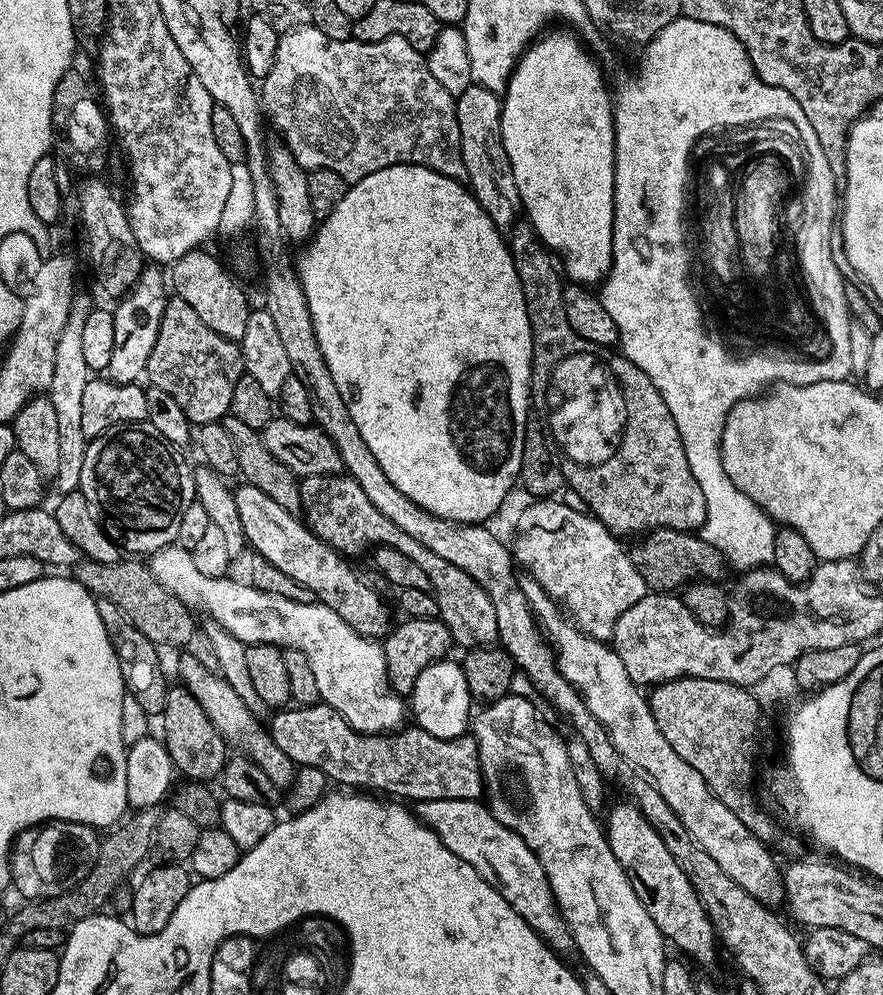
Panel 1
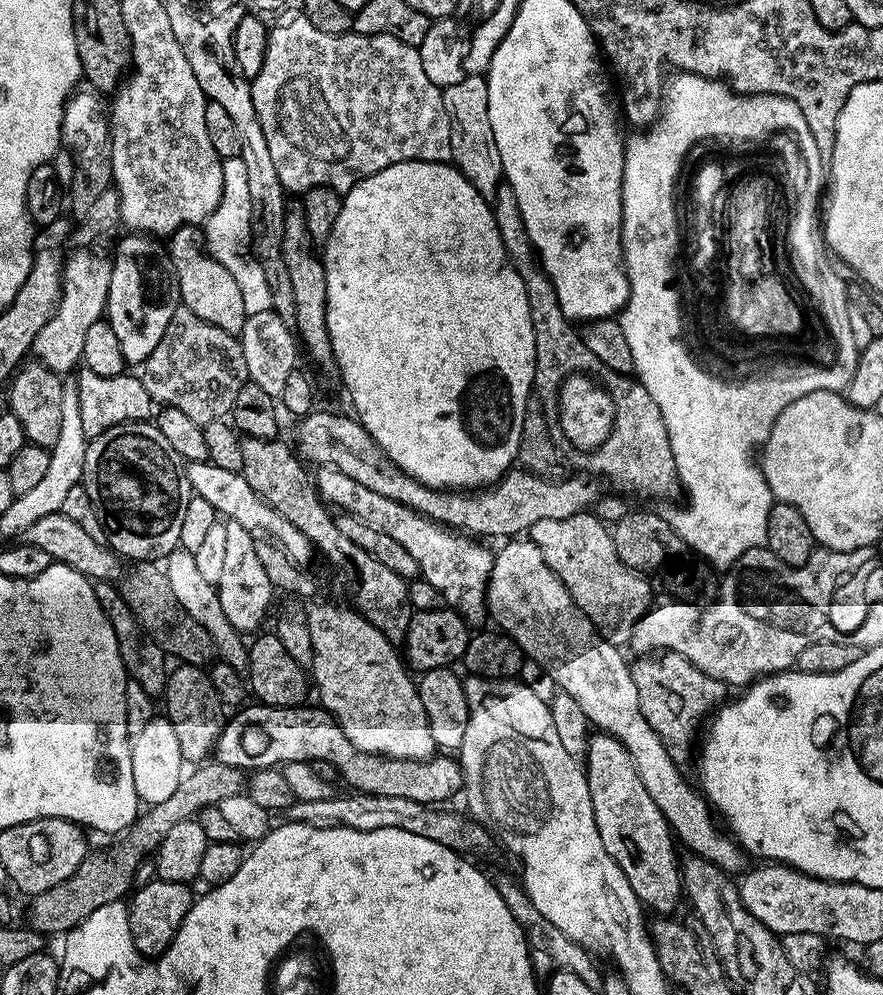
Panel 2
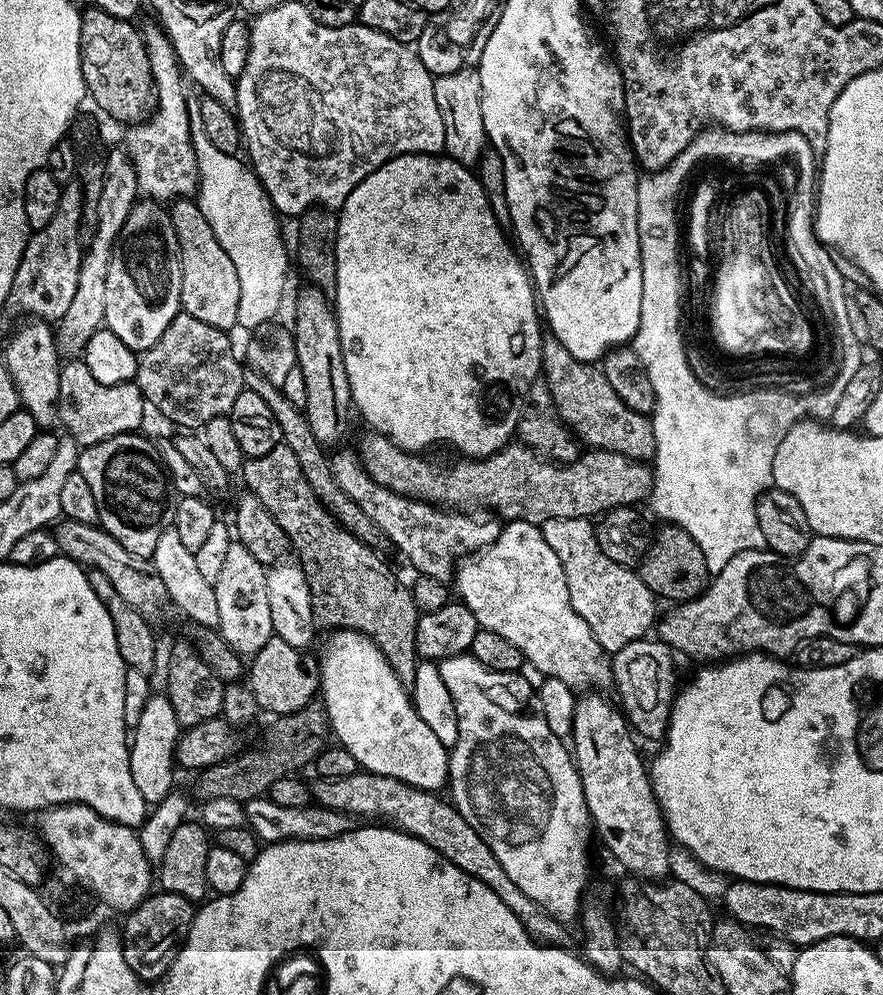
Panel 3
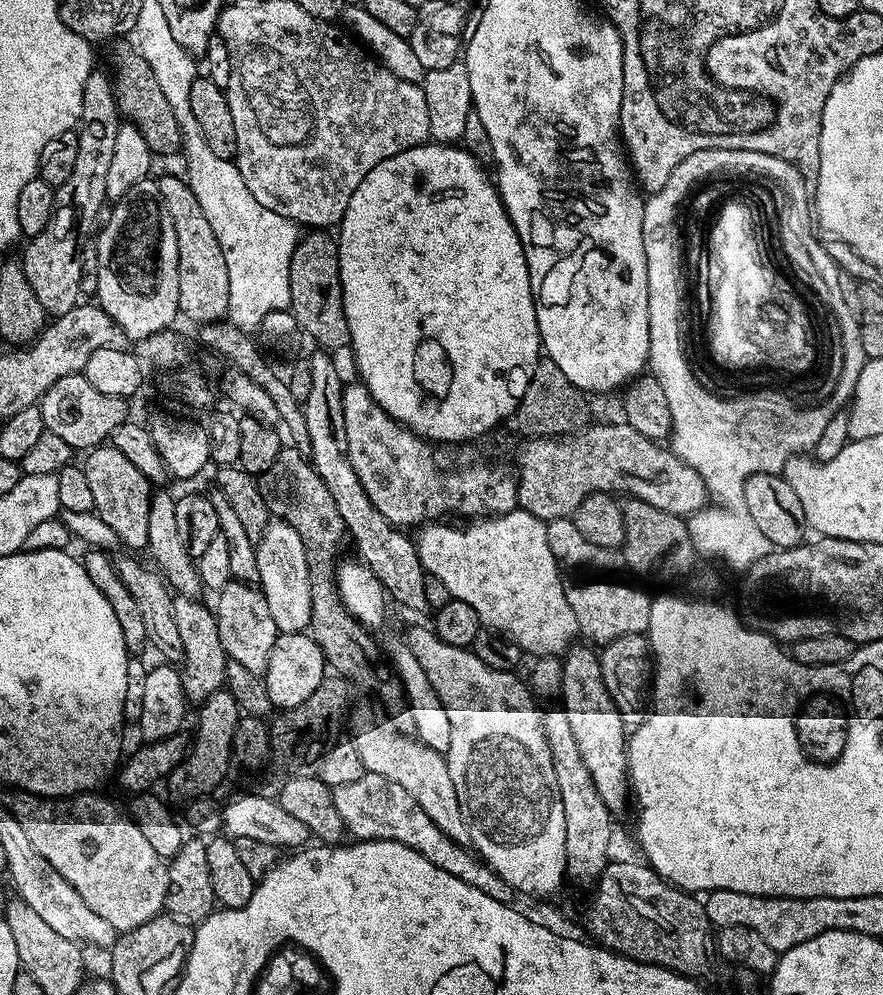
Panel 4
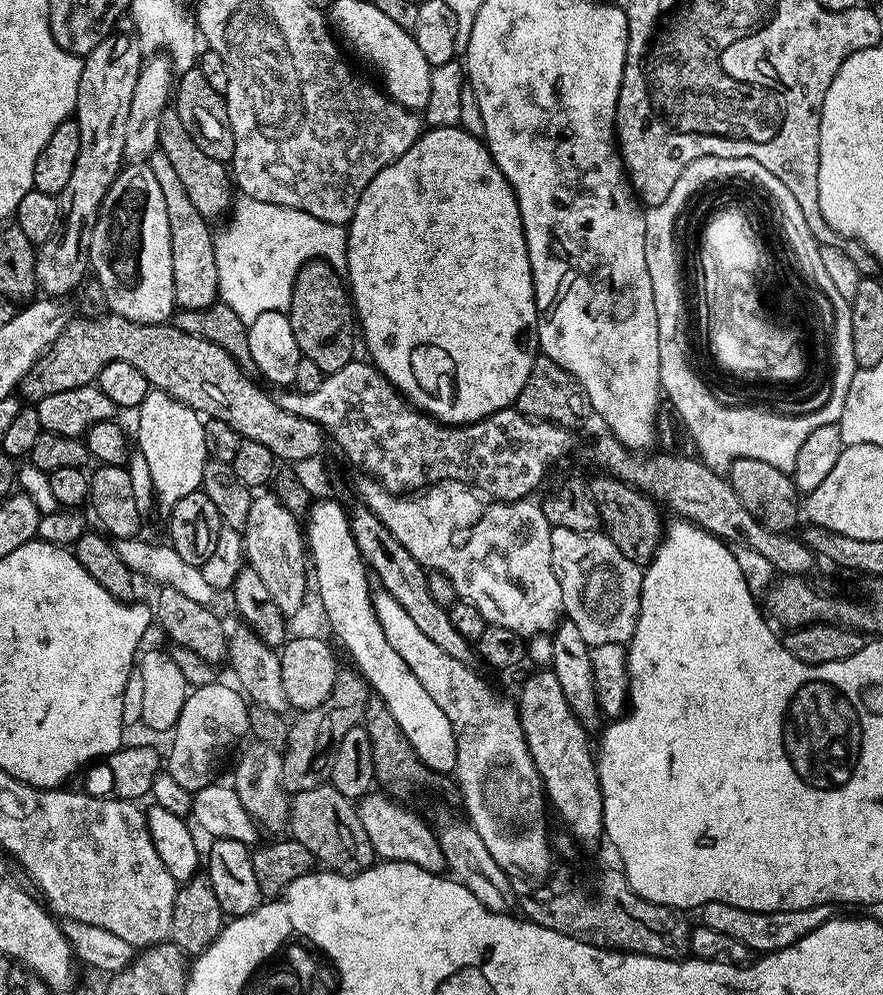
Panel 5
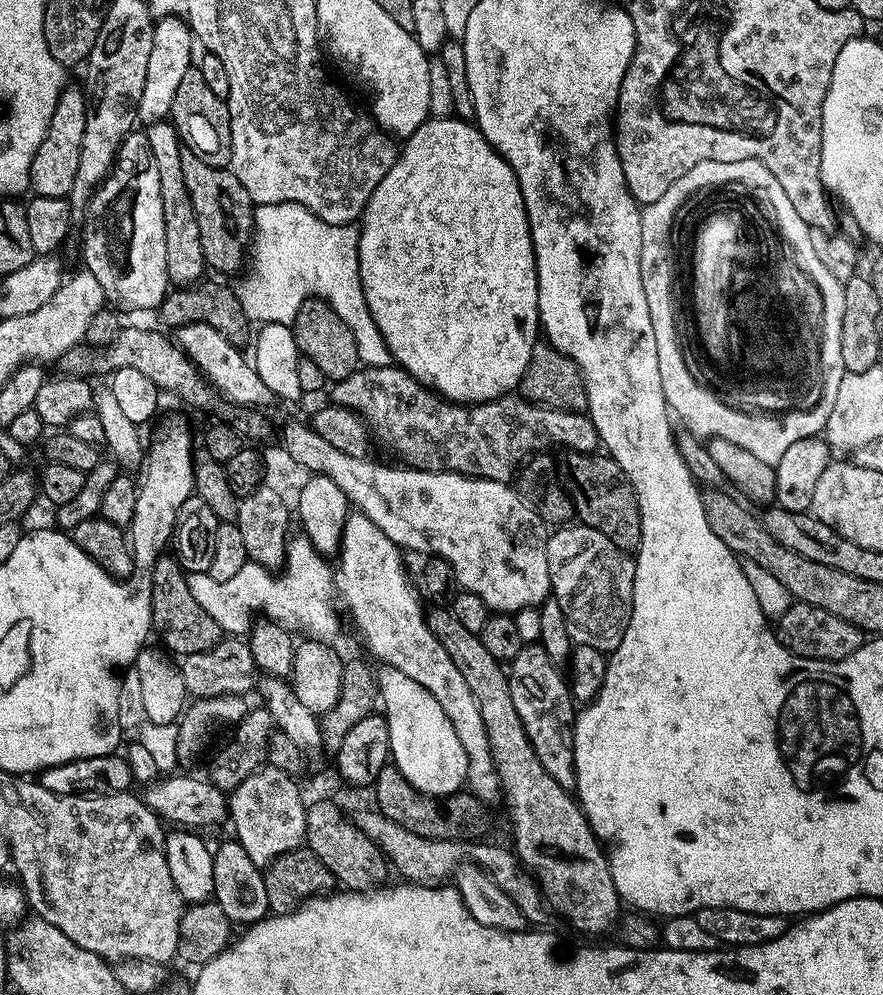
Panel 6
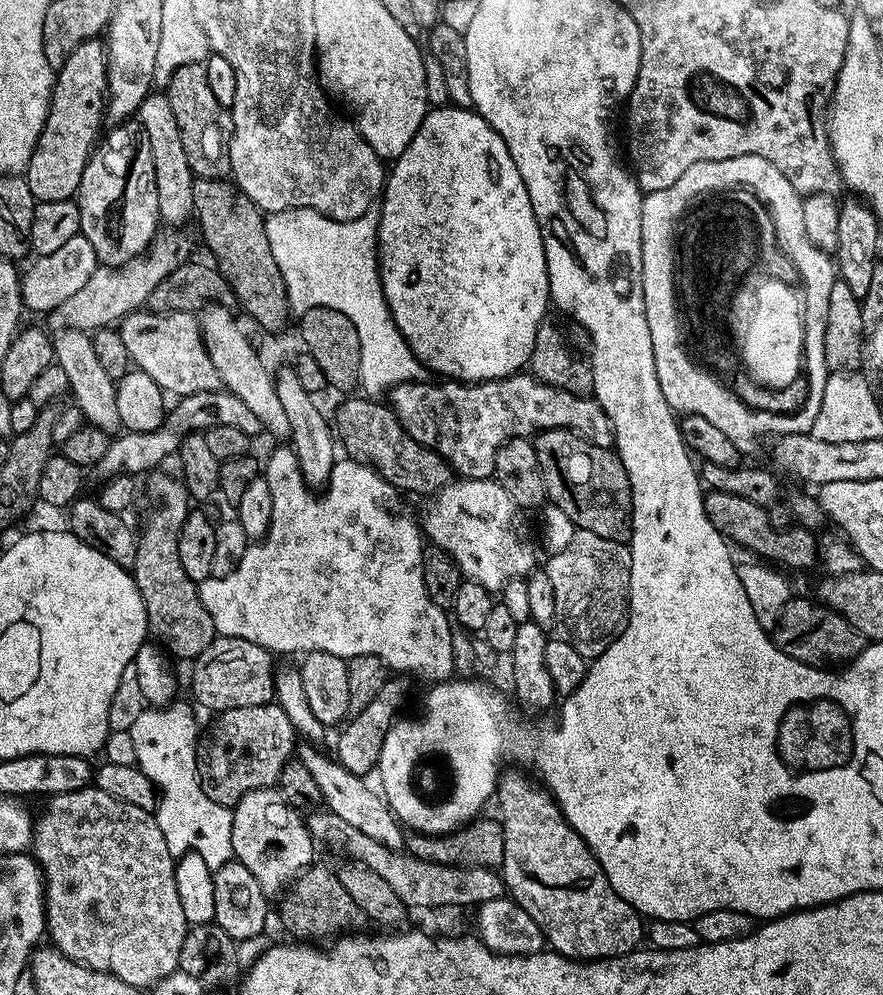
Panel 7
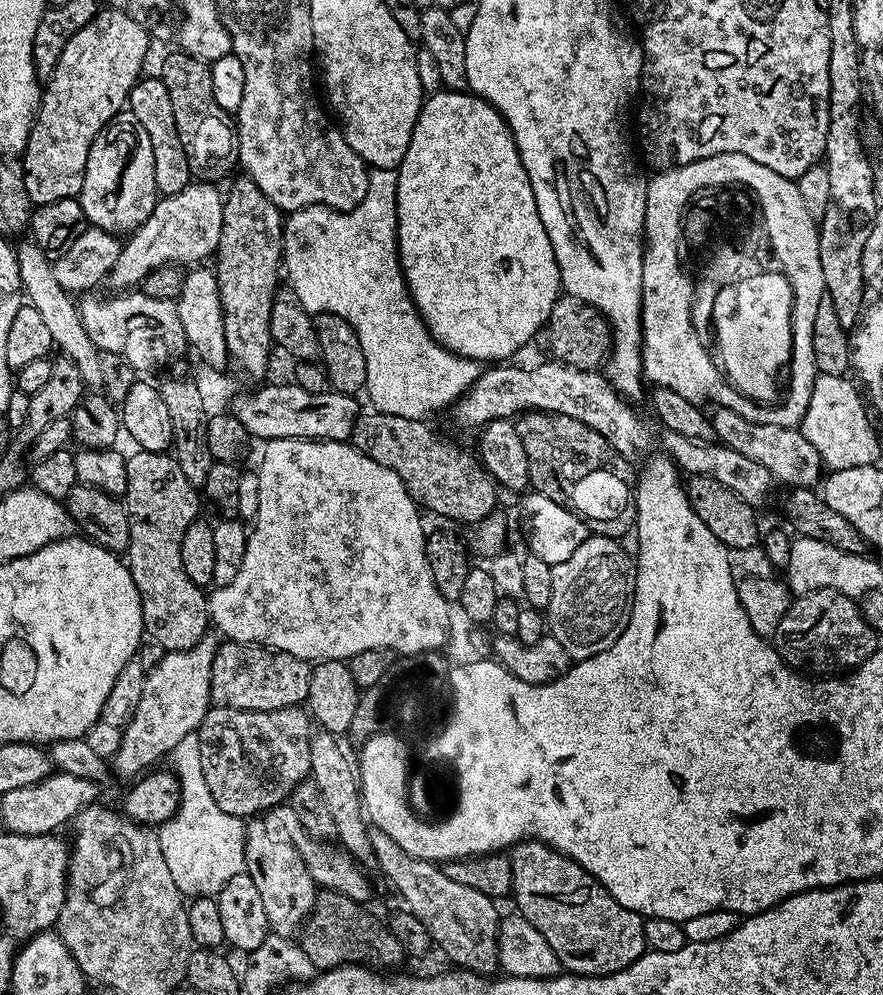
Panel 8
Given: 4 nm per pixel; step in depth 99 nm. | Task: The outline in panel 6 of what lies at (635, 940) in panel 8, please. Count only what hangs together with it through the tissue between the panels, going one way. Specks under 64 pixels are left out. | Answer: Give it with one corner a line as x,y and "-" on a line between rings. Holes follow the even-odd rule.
429,607
426,615
434,638
442,642
442,650
450,654
466,686
470,686
470,694
474,694
478,702
500,779
502,804
508,807
508,820
512,823
510,844
515,859
536,877
555,915
557,912
578,931
592,936
606,931
616,919
616,923
621,919
622,901
610,874
605,849
592,833
575,795
542,770
542,762
538,762
538,754
534,754
534,746
530,746
526,726
522,726
522,718
518,718
518,710
514,710
505,665
487,652
479,635
466,630
447,607

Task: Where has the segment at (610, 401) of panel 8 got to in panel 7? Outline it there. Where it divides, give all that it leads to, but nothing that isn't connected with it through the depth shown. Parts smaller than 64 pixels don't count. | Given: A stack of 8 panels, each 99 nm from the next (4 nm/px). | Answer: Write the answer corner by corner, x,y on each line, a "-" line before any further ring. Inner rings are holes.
531,374
507,376
501,380
484,380
481,384
449,379
440,382
444,384
424,383
412,380
408,384
394,386
390,393
391,410
406,434
414,438
414,442
437,452
453,473
465,480
489,479
494,470
494,458
498,458
498,450
507,440
512,440
515,436
532,438
545,428
568,428
594,446
612,448
614,444
610,418
591,395
579,396
566,390
557,390
554,386
543,384

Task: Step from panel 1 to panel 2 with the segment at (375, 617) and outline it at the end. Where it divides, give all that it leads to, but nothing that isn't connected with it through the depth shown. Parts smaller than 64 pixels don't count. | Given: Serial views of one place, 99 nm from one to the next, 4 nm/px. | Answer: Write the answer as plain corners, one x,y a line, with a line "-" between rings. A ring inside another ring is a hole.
209,460
187,461
184,469
188,480
188,487
192,489
195,495
206,498
206,502
210,502
210,506
214,506
216,513
223,517
224,520
233,520
238,522
238,526
242,526
247,532
257,532
271,538
280,545
280,548
295,564
301,566
310,565
312,556
314,557
312,543
302,534
302,530
298,530
296,526
286,522
286,518
282,518
282,514
278,514
273,510
257,494
254,486
250,486
250,482
246,482
246,478
240,472
214,466

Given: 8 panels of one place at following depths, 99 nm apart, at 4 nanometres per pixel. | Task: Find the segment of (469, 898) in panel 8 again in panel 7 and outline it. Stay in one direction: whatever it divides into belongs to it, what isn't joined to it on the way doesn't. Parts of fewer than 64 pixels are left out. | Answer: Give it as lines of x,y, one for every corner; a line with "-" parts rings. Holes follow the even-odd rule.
301,743
298,748
298,759
302,762
302,766
306,766
306,770
310,770
314,782
318,782
323,807
328,807
333,817
350,822
350,826
355,826
358,830
362,830
362,834
374,838
374,842
382,842
382,846
387,848
403,849
405,829
388,807
383,795
375,787
372,789
367,784
369,782
367,779
350,773
336,758
331,755
328,757
326,753
319,752
316,748
319,747
315,743

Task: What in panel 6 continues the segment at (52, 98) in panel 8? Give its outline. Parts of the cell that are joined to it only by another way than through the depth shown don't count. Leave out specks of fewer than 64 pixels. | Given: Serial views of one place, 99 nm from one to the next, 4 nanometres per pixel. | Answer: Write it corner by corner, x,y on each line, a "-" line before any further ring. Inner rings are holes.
65,87
58,98
58,106
54,106
54,118
50,118
50,126
46,130
46,138
42,138
42,146
38,146
38,154
34,154
34,162
30,162
28,182
31,191
46,198
67,197
74,186
74,177
78,171
78,158
82,155
82,134
86,131
86,110
88,101
83,87

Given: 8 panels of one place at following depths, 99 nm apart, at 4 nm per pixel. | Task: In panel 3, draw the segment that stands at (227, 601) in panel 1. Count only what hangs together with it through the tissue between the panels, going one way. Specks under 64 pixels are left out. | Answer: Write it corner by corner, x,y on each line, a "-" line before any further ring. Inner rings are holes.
349,628
333,631
324,644
324,653
319,653
320,690
322,707
328,714
330,732
338,744
355,758
365,772
398,778
415,788
439,793
440,787
448,784
449,749
434,735
434,730
422,722
409,689
398,678
382,650
368,636

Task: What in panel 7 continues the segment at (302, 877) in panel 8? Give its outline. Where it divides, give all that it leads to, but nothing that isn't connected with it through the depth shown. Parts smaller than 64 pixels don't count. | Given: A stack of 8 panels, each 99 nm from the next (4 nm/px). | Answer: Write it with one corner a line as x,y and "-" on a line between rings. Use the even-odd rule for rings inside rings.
279,787
250,790
231,809
233,814
233,857
258,881
264,895
276,898
301,872
311,868
312,836
304,825
301,813
286,798
282,798

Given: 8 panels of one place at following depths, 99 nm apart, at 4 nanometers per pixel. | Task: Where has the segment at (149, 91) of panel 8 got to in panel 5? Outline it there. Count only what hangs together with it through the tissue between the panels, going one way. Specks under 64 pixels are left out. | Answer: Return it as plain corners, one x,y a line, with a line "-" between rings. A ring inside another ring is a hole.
155,151
148,157
146,163
154,170
154,178
158,178
158,186
162,190
162,198
166,198
166,218
170,222
170,254
174,266
174,298
176,308
202,310
217,303
218,262
214,262
214,232
209,221
198,214
198,206
190,202
190,194
182,186
170,158
162,151

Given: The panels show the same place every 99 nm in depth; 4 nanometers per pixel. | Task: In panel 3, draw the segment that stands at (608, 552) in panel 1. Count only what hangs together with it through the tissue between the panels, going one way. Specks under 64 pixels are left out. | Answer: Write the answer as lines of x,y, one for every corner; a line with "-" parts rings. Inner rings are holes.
554,518
542,525
550,550
558,554
570,590
570,602
590,626
594,638
605,652
614,654
635,640
643,640
653,631
658,620
657,597
644,585
642,578
631,567
620,563
605,552
596,541
596,529
591,519

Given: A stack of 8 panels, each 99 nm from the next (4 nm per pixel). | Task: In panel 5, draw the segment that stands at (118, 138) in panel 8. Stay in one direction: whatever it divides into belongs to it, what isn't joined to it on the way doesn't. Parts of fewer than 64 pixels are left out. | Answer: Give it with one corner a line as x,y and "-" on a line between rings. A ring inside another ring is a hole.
128,162
114,178
102,206
96,214
94,234
88,251
90,272
105,291
106,302
115,315
139,324
163,324
171,321
176,308
174,298
174,266
170,254
170,222
166,218
166,198
154,178
154,170
146,162

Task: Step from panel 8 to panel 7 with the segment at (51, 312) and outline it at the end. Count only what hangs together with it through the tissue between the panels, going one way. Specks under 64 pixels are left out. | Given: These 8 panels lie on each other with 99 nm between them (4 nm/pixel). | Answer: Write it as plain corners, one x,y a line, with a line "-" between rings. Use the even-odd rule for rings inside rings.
66,328
55,333
52,349
56,352
55,364
66,370
68,391
75,407
82,410
85,421
91,427
109,434
121,431
118,418
118,398
116,397
116,381
106,374
105,368
98,362
94,354
91,335
79,332
77,328

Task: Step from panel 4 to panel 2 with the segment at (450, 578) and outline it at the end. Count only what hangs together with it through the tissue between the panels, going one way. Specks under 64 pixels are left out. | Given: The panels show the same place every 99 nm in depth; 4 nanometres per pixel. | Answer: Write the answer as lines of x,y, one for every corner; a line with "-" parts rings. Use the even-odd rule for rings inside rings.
512,538
505,544
508,545
501,552
495,553
492,573
488,579
488,614
491,623
496,623
493,625
499,631
512,636
514,642
518,642
518,646
524,651
525,657
538,663
546,674
550,674
559,691
570,694
577,700
578,706
582,706
582,714
586,714
589,725
593,729
607,732
608,735
618,738
622,746
626,746
634,762
634,770
638,770
638,778
642,778
650,798
654,798
654,806
662,810
675,839
681,845
684,843
689,853
716,864
726,873
743,873
746,868
744,849
721,827
714,815
712,805
708,803
707,796
693,781
692,785
680,773
681,765
668,753
664,739
654,731
650,722
646,722
646,718
642,715
642,706
638,706
638,686
634,686
629,661
627,659
624,661
624,656
620,653
623,651
617,645
606,642
606,638
602,638
600,631
593,626
592,619
576,605
574,598
570,598
558,574
554,574
554,570
546,566
546,558
542,558
542,550
538,550
538,546
531,538

